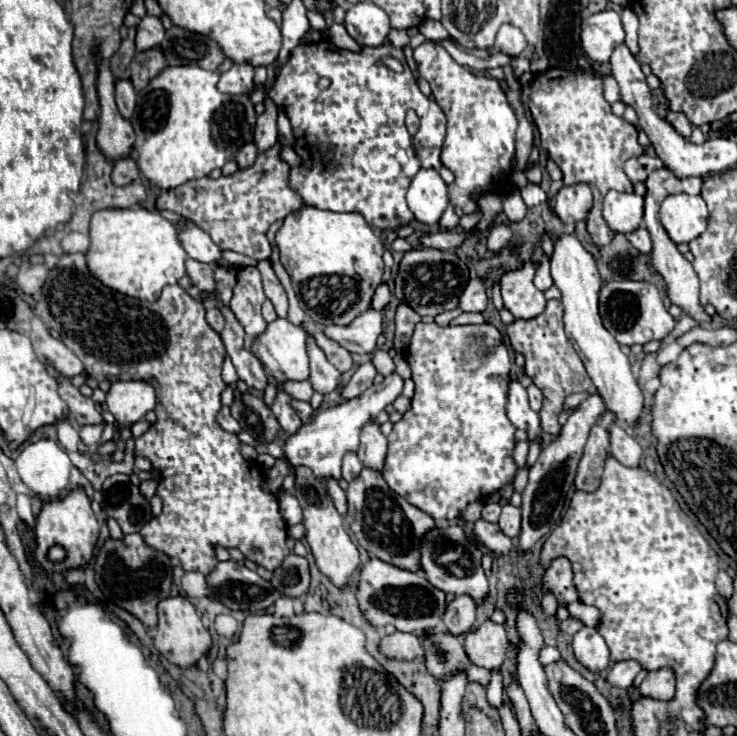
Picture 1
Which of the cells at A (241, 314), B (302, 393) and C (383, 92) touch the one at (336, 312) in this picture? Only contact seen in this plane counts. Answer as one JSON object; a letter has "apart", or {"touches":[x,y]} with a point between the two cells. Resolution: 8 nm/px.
{"A":"apart","B":"apart","C":{"touches":[341,212]}}

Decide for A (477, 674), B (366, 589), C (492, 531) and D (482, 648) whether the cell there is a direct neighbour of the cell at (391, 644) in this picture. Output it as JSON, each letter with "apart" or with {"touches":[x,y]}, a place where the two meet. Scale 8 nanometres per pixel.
{"A":{"touches":[422,645]},"B":{"touches":[407,631]},"C":"apart","D":"apart"}

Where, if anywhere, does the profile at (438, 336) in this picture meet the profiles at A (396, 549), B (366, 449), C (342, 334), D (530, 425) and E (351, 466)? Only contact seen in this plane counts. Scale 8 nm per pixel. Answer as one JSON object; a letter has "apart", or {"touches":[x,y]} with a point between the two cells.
{"A":{"touches":[405,499]},"B":{"touches":[385,453]},"C":"apart","D":{"touches":[505,405]},"E":"apart"}

